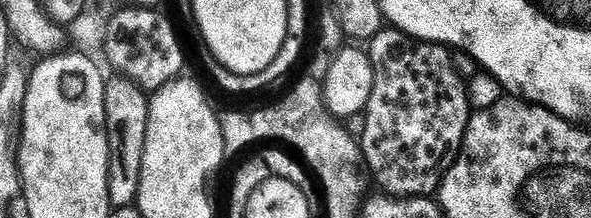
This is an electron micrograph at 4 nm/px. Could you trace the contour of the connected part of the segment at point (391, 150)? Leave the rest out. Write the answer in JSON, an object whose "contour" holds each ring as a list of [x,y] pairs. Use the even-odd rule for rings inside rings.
{"contour":[[[384,27],[368,43],[368,54],[374,68],[375,83],[364,116],[367,127],[361,143],[364,165],[383,185],[385,192],[400,199],[408,197],[433,198],[442,188],[446,172],[462,152],[462,138],[472,116],[466,94],[466,81],[456,73],[451,50],[438,42],[419,41],[402,30]]]}

